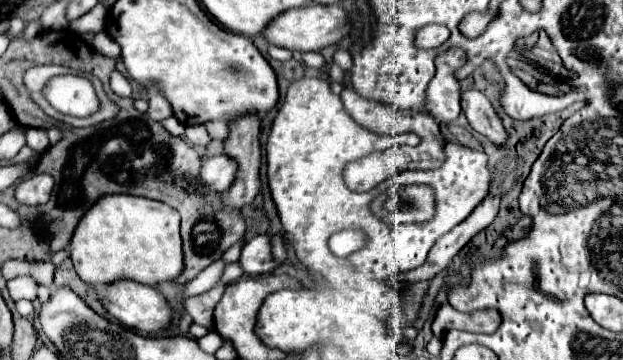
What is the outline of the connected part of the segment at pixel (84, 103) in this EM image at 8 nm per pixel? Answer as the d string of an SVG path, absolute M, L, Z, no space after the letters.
M56 76L43 89L47 101L63 115L89 117L100 108L100 102L89 79L83 76Z

